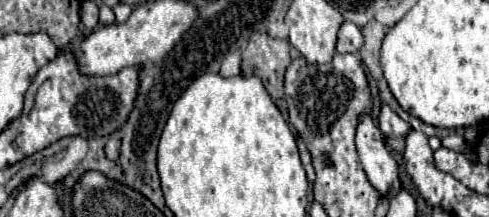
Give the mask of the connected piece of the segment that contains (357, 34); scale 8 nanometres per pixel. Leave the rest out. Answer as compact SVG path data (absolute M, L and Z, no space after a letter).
M344 21L344 25L338 31L336 51L338 53L358 53L362 45L364 45L362 31L352 21Z

